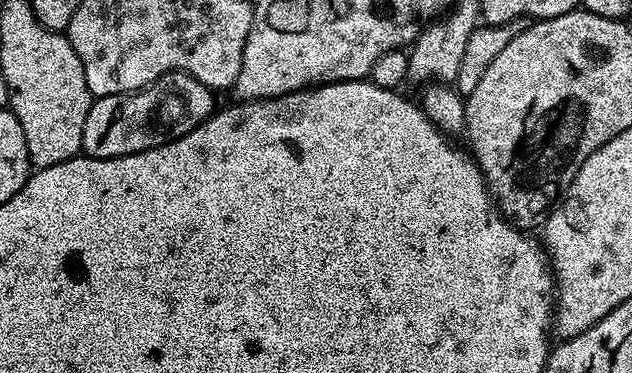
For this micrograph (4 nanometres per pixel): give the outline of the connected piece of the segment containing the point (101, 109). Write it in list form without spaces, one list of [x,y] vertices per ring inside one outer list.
[[[164,73],[146,89],[98,97],[89,108],[87,123],[83,123],[84,156],[122,157],[166,145],[213,116],[213,97],[214,90],[186,73]]]

